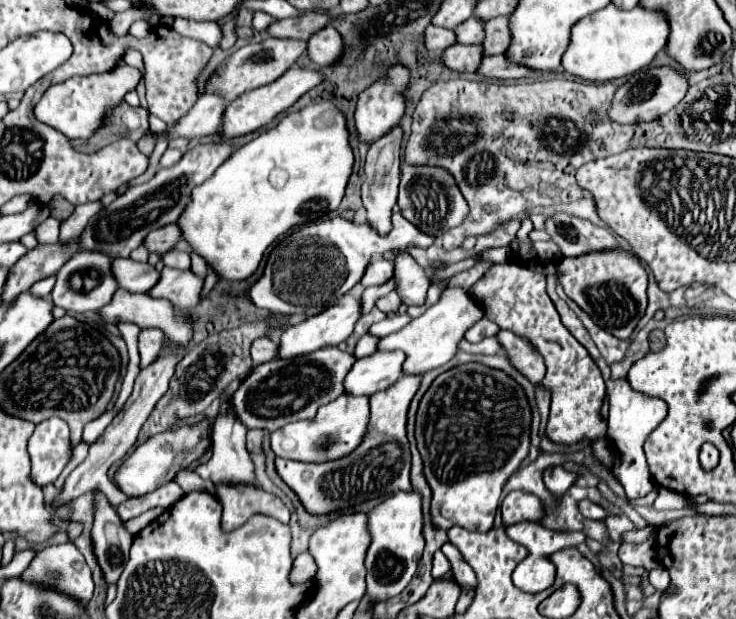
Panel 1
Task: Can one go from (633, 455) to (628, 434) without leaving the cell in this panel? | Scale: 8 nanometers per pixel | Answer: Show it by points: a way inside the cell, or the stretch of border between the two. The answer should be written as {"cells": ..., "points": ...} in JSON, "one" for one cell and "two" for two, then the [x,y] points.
{"cells":"one","points":[[631,445]]}

